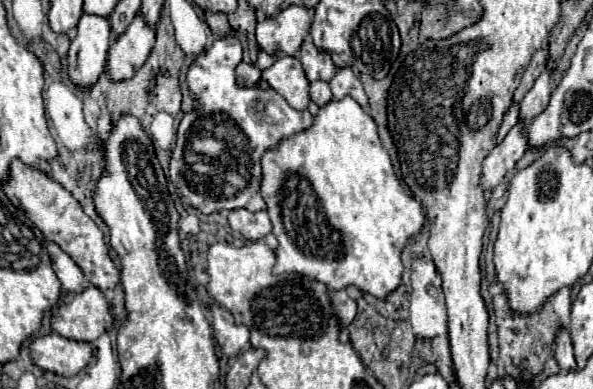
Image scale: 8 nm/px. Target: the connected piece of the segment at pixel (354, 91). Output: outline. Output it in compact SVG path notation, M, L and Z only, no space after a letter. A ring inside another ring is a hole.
M338 68L332 80L328 82L334 100L342 100L344 96L352 96L360 106L368 106L368 98L364 94L362 82L350 68Z

